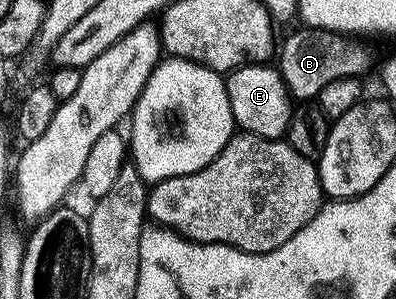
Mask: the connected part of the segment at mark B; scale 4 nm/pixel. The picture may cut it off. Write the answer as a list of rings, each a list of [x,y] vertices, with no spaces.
[[[299,28],[296,34],[282,39],[277,54],[277,69],[285,80],[292,99],[307,104],[317,100],[321,92],[342,78],[359,78],[367,66],[367,54],[358,46],[356,39],[342,34],[333,34],[329,30]]]

